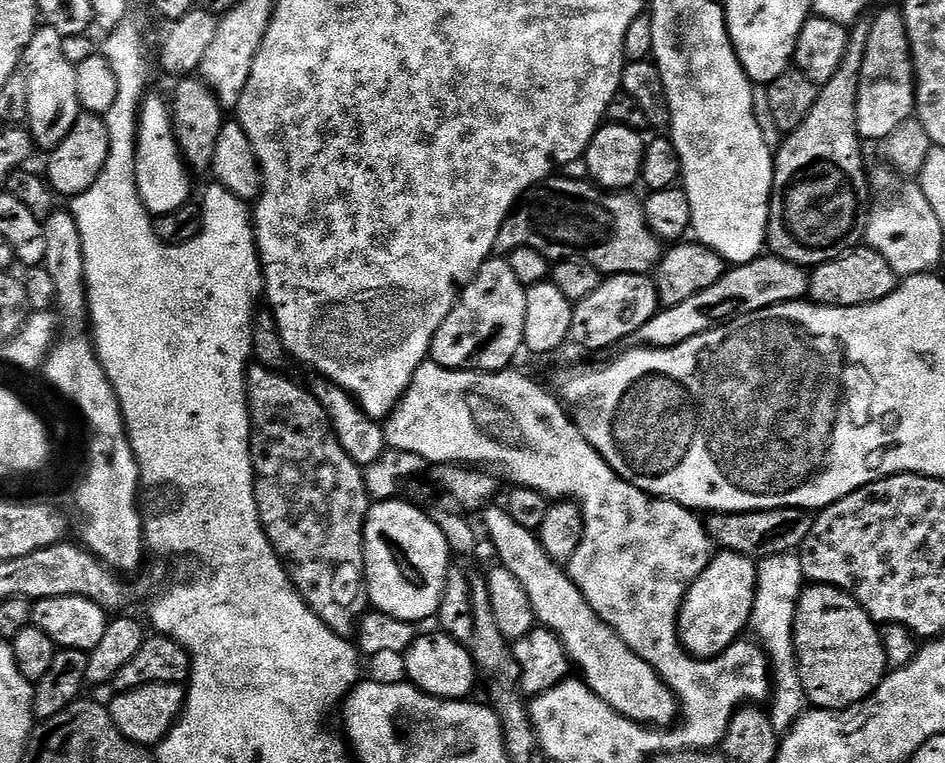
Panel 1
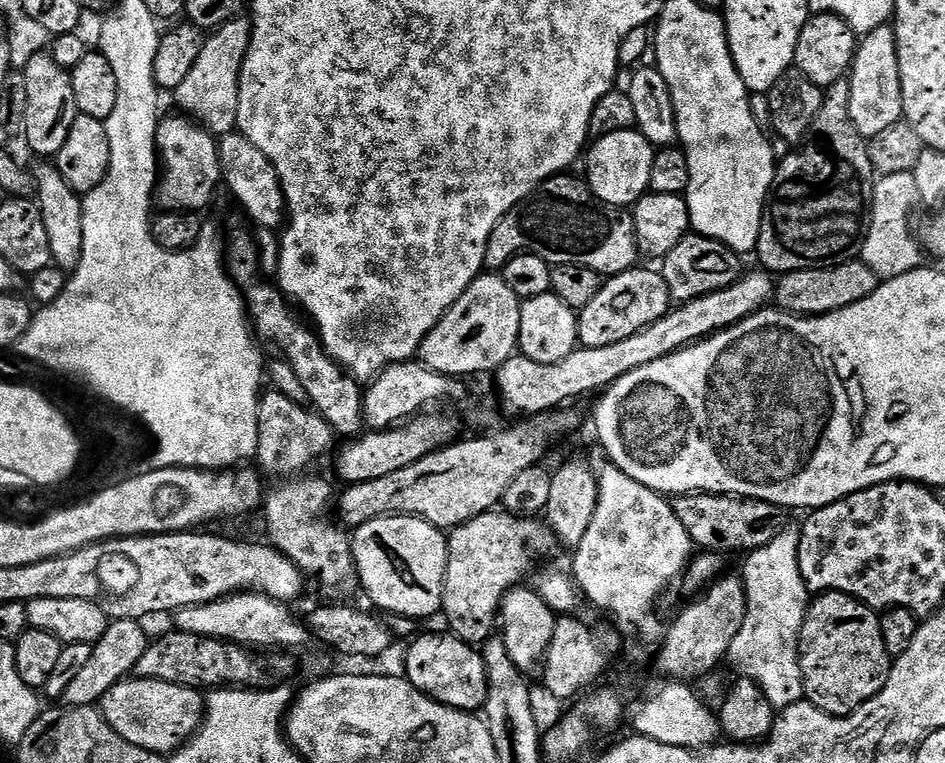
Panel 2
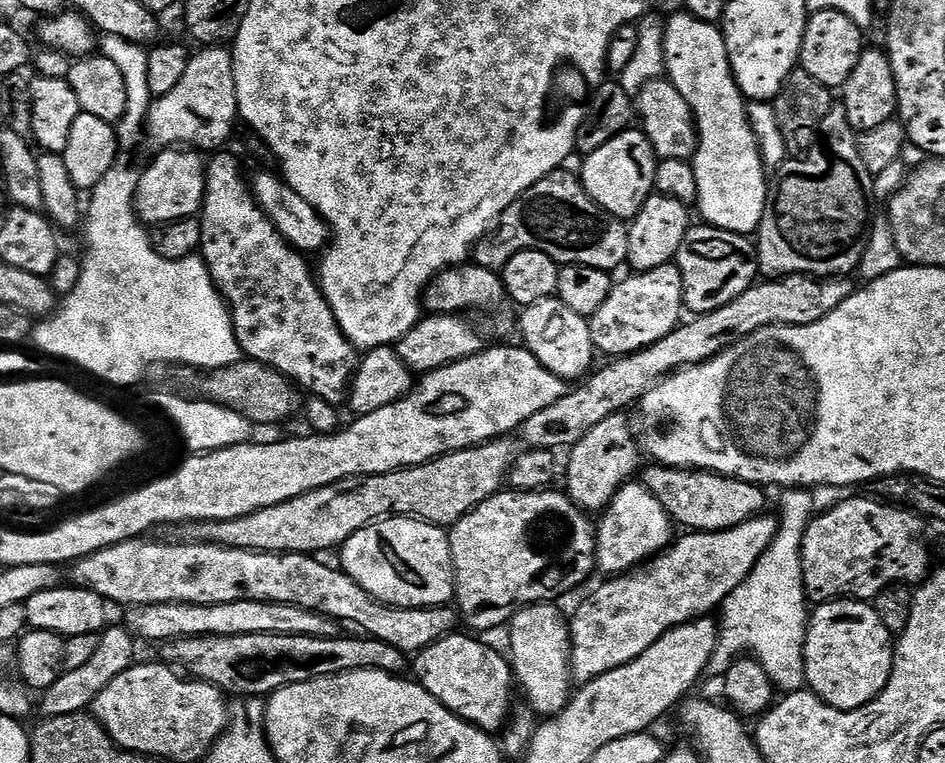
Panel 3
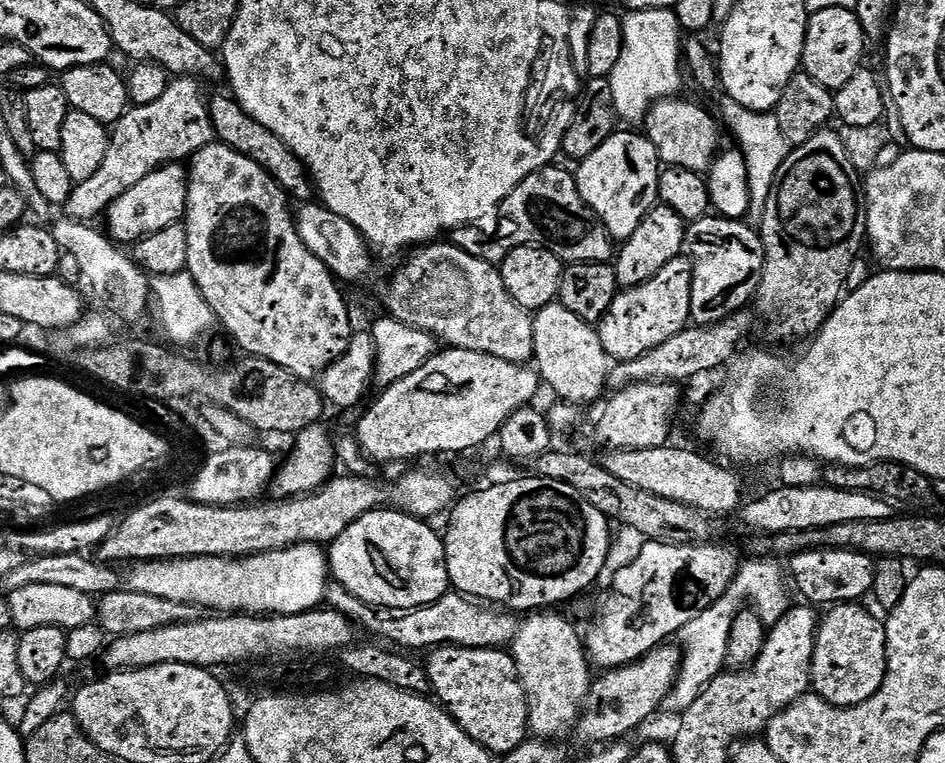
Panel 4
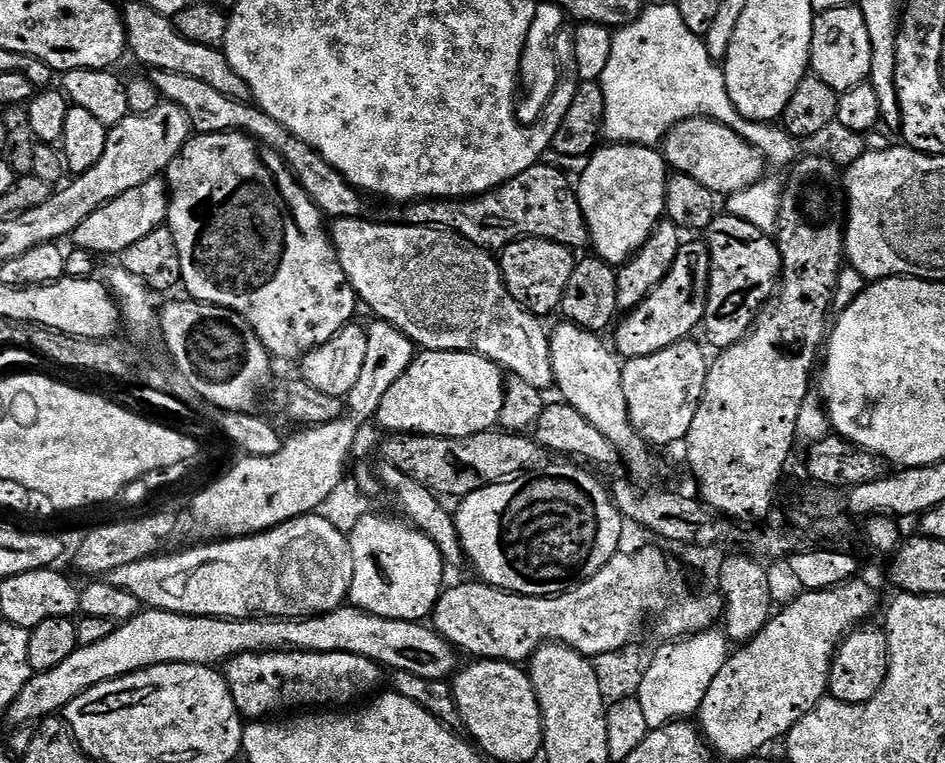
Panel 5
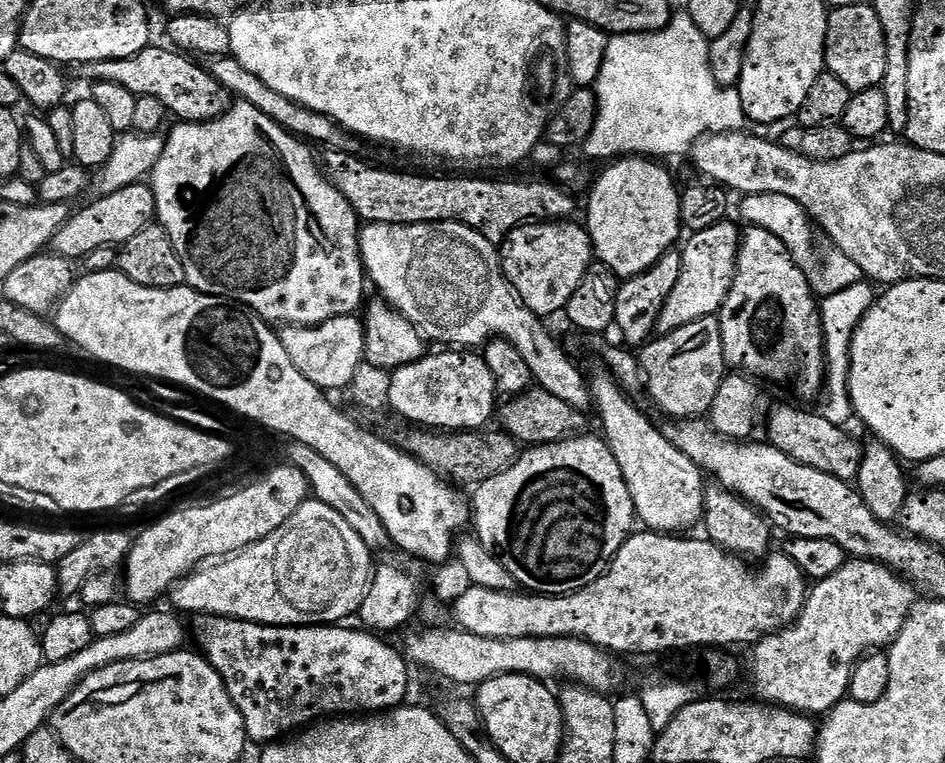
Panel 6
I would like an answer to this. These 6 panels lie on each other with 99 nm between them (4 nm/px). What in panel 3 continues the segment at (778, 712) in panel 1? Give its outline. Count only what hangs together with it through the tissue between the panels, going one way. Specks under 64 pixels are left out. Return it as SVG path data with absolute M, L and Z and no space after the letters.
M853 485L846 487L787 488L780 493L778 502L778 525L774 542L763 552L762 558L754 566L738 589L730 593L720 607L717 641L714 654L711 655L706 674L723 677L736 659L749 654L762 665L775 687L784 694L801 691L806 684L804 679L804 638L807 632L808 599L804 593L804 580L801 568L801 544L806 526L813 517L820 515L832 505L840 505L852 500L856 495Z

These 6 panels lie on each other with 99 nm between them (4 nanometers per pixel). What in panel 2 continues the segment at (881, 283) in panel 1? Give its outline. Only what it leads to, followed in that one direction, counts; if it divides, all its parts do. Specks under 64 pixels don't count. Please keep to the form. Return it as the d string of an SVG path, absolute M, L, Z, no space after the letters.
M860 258L842 262L842 266L833 268L794 270L779 277L774 304L794 316L825 316L838 310L846 310L846 306L854 306L854 302L862 302L862 298L870 298L870 294L874 294L881 283L879 276Z

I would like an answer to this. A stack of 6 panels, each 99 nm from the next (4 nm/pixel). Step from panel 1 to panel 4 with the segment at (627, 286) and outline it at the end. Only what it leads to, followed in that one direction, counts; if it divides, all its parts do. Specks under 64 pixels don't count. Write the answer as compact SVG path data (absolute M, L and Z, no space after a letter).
M681 254L644 284L617 291L610 310L598 325L602 342L613 361L640 360L650 350L662 346L662 342L674 338L674 334L684 331L693 319L692 265L687 255Z

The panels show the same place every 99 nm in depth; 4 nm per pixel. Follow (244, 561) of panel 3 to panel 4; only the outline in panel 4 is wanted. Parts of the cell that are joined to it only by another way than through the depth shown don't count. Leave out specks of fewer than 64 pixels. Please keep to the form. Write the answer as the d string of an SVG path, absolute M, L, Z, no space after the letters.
M336 586L331 589L330 604L337 612L351 617L362 628L363 626L369 628L378 635L375 637L389 642L400 650L412 650L408 648L432 650L437 646L503 649L515 641L516 634L522 625L511 611L489 606L487 603L463 595L456 590L449 591L448 595L438 602L421 608L391 608L390 606L373 608L371 604L359 600L347 588Z

